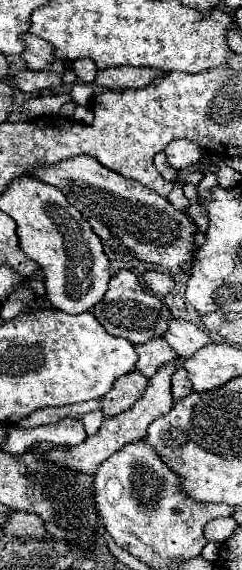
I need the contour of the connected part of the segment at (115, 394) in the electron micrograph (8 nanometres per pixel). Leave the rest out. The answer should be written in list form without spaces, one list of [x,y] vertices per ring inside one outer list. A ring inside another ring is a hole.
[[[133,370],[131,374],[121,376],[113,388],[107,392],[105,398],[101,398],[101,412],[103,416],[117,416],[123,410],[129,410],[145,392],[147,378],[141,376],[141,372]]]

